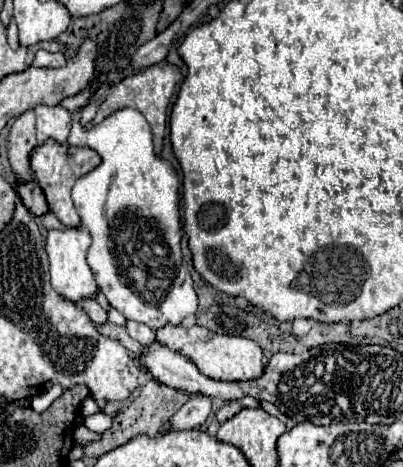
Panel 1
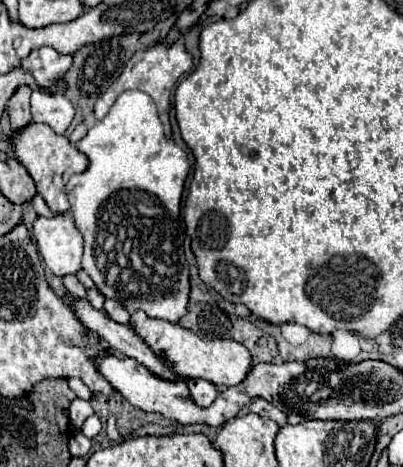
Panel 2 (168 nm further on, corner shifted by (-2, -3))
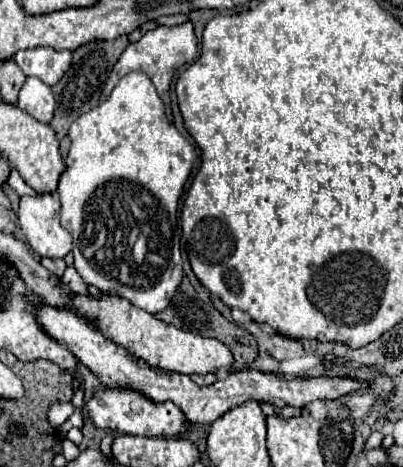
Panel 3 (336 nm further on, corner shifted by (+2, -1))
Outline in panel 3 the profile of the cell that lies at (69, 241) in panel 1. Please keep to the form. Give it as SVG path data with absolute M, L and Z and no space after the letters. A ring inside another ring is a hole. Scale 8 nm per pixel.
M43 193L21 197L19 225L27 243L39 257L65 257L71 251L71 235L59 225L59 197Z

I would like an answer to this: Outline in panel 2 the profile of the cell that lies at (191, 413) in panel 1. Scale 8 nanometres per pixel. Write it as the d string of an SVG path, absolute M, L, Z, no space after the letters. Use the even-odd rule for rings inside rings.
M189 379L187 385L189 385L189 391L191 391L193 403L197 407L203 407L203 409L209 407L215 401L215 397L219 395L217 387L213 383L205 381L205 379Z

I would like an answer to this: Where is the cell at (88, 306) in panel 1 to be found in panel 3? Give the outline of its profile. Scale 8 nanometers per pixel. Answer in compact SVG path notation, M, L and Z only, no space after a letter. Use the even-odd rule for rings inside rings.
M47 257L41 259L41 265L43 265L45 269L49 269L51 273L55 273L57 277L61 277L61 275L63 275L63 269L67 267L63 259L47 259Z

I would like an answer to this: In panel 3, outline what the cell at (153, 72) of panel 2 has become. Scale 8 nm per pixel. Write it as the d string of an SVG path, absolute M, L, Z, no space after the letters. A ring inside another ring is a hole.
M185 21L181 25L173 25L173 27L167 27L167 25L159 25L157 29L153 31L147 31L137 43L129 43L127 49L121 53L119 61L115 63L111 75L109 75L109 81L105 83L103 87L103 95L107 97L111 93L111 89L117 85L119 77L131 73L131 71L143 71L151 77L151 81L155 81L155 87L159 89L159 95L163 97L165 105L167 105L167 111L169 111L169 105L171 105L171 81L177 73L179 67L183 67L187 61L193 61L197 55L197 37L193 33L193 23L191 21Z

